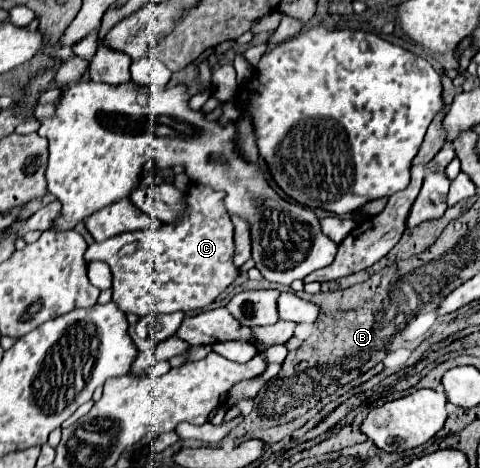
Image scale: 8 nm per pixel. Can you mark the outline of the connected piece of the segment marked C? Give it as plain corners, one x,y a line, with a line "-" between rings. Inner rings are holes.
191,183
185,193
185,213
173,223
161,223
149,229
131,231
109,237
101,243
93,243
85,251
85,261
103,261
111,267
113,273
113,303
123,313
133,313
139,317
151,313
175,313
175,311
193,311
211,305
239,275
239,269
233,265
233,227
229,213
223,205
225,193
207,189
205,185
-
135,243
133,255
119,255
121,247

